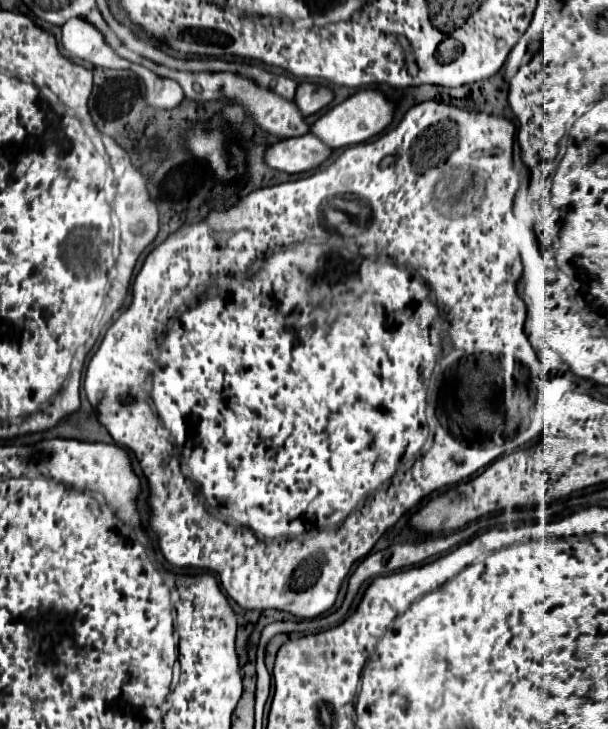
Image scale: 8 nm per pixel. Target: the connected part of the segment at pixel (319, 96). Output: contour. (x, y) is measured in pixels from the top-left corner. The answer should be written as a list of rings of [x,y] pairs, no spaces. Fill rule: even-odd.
[[[302,83],[294,95],[294,103],[304,117],[320,111],[330,101],[332,101],[332,91],[328,87],[312,85],[312,83]]]

